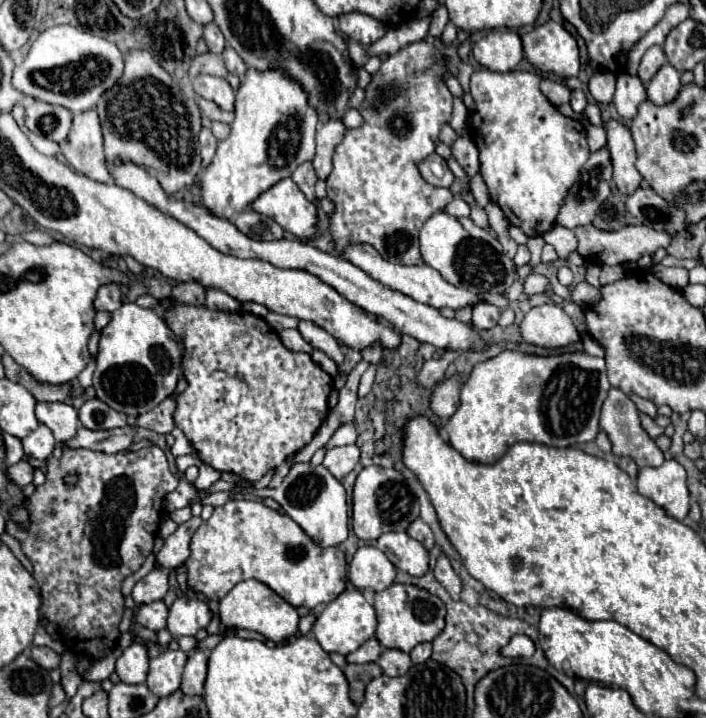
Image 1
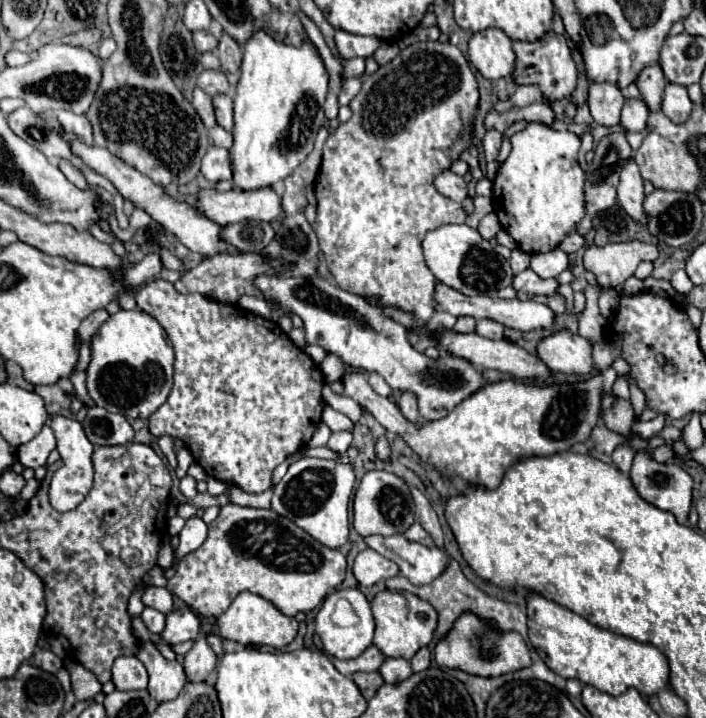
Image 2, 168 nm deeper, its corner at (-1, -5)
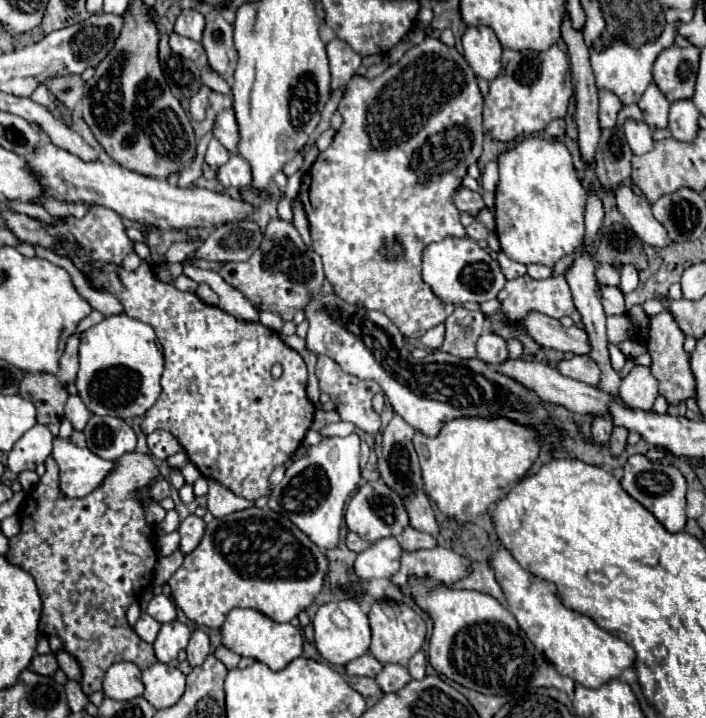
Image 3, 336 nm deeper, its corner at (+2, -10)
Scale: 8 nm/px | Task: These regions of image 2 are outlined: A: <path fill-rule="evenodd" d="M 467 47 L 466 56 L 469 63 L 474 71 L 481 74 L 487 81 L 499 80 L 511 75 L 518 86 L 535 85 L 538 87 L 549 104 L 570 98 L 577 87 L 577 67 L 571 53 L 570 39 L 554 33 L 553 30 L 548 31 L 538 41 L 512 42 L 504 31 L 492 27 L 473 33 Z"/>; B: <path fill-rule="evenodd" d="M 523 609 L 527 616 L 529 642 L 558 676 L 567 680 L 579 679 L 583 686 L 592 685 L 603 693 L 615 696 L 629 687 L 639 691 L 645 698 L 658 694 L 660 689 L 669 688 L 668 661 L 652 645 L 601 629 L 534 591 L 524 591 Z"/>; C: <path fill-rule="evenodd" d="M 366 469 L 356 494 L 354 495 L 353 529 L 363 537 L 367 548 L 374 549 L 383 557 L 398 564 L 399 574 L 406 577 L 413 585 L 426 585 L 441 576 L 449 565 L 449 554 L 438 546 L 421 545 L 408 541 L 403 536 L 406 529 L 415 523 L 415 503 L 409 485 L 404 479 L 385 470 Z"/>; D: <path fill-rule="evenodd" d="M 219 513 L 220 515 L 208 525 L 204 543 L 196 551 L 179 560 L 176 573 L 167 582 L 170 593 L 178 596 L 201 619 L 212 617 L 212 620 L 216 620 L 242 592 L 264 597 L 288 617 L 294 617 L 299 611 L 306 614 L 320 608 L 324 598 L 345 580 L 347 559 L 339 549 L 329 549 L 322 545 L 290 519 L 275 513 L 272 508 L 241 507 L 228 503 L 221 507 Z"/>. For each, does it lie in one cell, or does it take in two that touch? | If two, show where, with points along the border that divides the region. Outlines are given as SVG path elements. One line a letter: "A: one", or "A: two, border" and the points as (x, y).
A: two, border (513, 42), (511, 48), (514, 54), (514, 61), (511, 74)
B: one
C: two, border (402, 534), (369, 534), (363, 538)
D: one

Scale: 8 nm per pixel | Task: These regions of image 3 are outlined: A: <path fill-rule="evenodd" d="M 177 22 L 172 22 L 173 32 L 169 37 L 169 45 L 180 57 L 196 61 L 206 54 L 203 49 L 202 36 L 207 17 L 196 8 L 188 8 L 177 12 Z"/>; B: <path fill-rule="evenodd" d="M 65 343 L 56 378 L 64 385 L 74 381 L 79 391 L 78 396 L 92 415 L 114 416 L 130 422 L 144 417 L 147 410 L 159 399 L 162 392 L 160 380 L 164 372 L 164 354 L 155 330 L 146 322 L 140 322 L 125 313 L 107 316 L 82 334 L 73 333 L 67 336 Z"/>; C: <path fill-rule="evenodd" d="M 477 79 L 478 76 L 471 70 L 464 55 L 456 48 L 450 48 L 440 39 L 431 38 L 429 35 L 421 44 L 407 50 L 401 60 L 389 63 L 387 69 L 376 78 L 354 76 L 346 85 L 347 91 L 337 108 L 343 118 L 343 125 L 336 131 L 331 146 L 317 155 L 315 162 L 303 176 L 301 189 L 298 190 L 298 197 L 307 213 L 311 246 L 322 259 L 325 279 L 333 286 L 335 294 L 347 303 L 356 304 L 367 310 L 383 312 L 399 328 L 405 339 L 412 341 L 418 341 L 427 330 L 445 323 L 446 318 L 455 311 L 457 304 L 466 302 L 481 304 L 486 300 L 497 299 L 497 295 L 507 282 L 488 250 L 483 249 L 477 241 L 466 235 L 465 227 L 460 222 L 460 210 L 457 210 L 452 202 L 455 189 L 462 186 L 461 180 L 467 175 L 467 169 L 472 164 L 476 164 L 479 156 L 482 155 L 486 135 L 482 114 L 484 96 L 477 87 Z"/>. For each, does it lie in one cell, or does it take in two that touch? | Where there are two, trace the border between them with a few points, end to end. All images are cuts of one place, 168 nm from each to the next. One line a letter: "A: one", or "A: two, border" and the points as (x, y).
A: two, border (173, 32), (187, 37), (201, 41)
B: two, border (81, 334), (78, 345), (78, 370), (75, 374), (75, 381)
C: two, border (466, 235), (446, 236), (434, 241), (421, 255), (422, 279), (442, 301), (456, 304)

